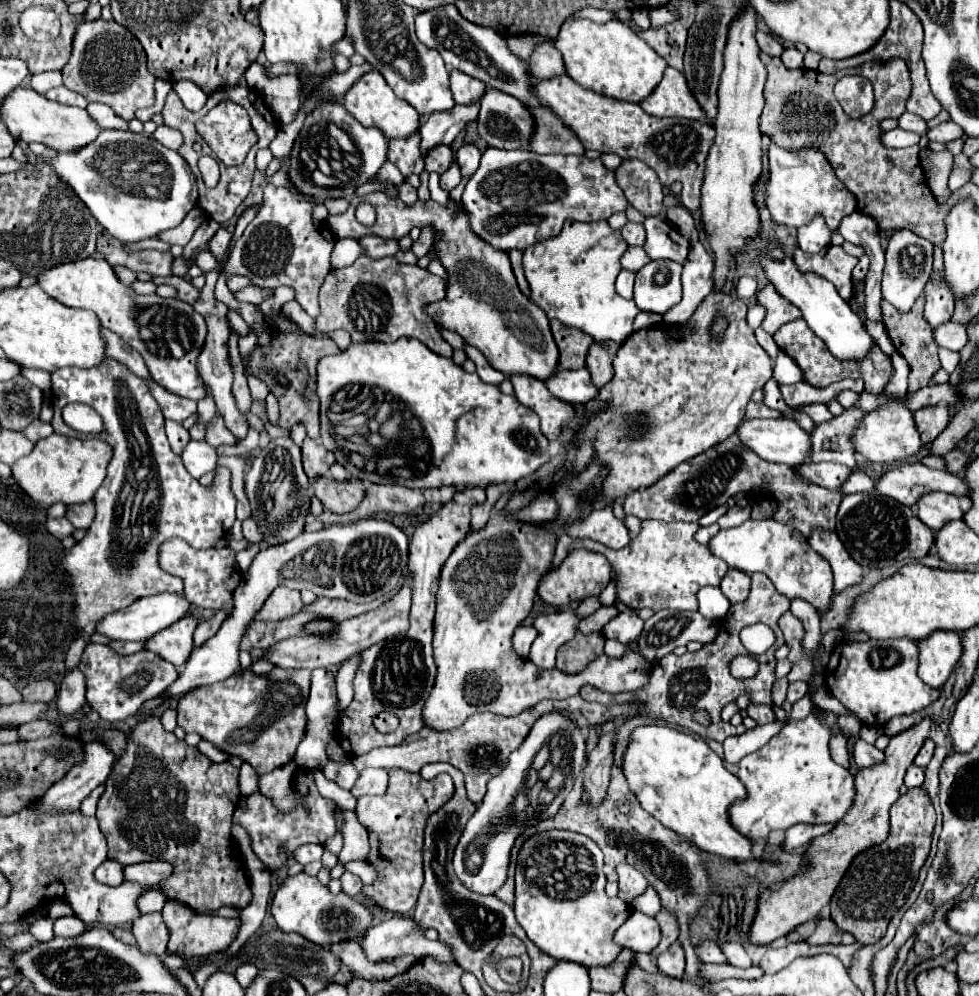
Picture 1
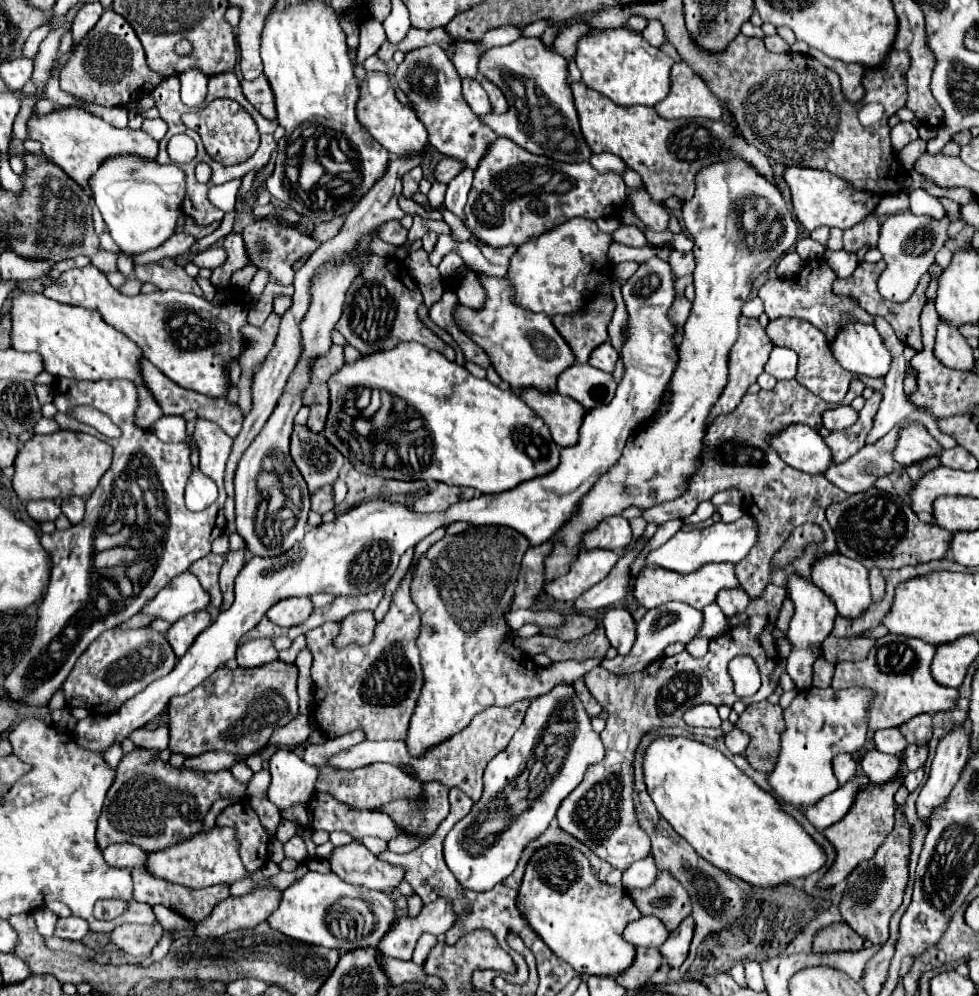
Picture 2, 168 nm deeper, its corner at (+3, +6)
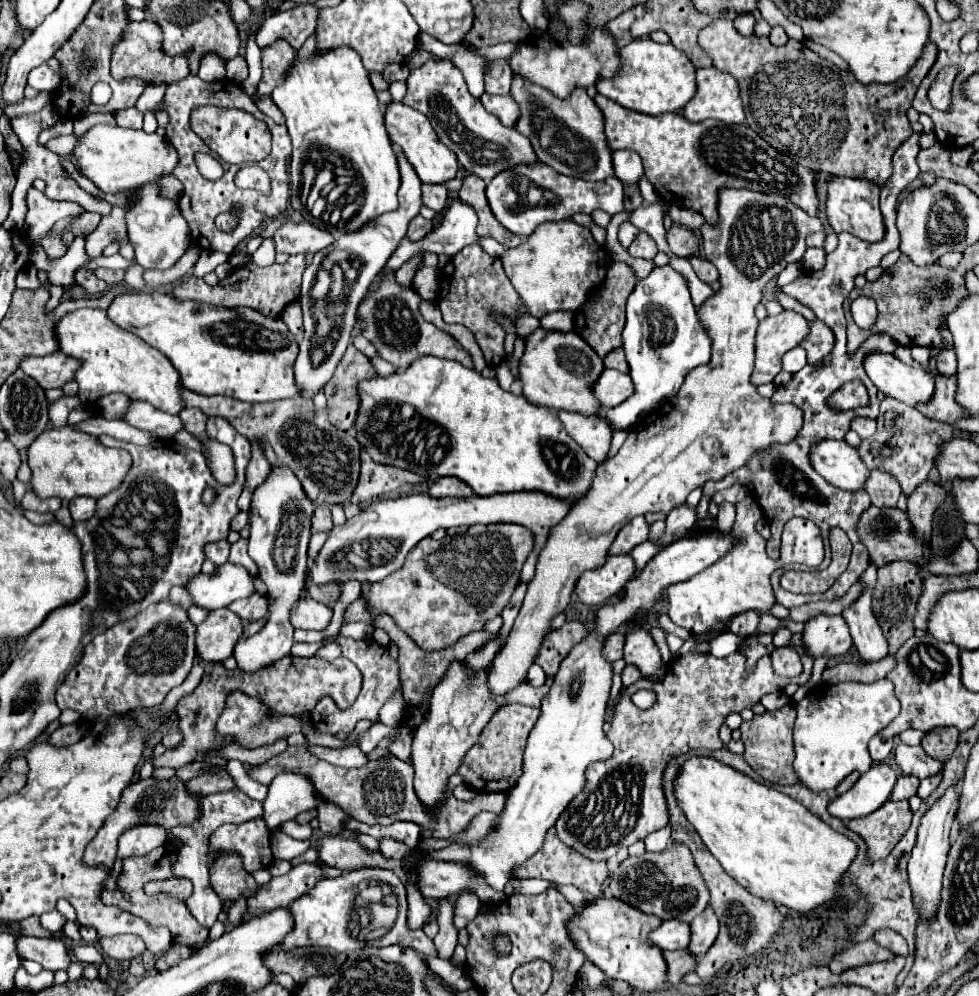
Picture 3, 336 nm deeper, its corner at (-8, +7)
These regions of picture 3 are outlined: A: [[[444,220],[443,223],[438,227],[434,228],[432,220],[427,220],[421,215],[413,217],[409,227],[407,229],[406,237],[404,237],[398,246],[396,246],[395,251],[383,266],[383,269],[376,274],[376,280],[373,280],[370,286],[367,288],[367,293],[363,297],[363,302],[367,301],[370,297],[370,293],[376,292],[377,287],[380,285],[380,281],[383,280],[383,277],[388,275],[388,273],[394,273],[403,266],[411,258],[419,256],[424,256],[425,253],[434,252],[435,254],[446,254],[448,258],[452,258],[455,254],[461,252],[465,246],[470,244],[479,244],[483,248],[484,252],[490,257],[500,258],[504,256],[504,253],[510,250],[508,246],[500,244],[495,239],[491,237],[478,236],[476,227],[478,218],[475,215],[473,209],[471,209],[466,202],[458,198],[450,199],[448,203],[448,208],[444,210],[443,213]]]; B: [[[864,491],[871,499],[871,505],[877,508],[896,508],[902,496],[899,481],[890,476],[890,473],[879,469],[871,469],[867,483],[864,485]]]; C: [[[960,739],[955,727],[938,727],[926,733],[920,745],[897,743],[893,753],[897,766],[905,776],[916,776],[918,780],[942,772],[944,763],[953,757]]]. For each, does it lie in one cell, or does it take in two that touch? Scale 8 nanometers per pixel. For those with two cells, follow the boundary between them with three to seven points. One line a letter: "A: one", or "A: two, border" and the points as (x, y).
A: two, border (434, 229), (420, 239), (412, 240), (406, 236)
B: one
C: two, border (921, 745), (929, 755), (943, 763)

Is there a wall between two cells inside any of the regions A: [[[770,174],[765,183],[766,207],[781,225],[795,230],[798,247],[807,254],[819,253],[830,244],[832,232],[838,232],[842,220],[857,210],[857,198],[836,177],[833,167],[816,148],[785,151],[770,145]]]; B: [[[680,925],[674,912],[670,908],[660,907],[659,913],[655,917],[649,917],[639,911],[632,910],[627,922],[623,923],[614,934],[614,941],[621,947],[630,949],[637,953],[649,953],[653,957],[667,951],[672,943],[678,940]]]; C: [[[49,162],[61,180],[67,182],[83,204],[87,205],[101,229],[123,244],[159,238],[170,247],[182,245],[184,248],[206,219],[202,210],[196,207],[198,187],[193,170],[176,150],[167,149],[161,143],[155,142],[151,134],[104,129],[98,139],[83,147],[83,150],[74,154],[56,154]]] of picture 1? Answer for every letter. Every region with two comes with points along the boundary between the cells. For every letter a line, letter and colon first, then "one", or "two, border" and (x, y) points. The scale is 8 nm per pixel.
A: two, border (796, 230), (799, 226), (806, 225), (813, 218), (819, 216), (832, 231)
B: two, border (653, 918), (657, 921), (661, 936), (660, 941), (651, 954)
C: two, border (195, 206), (179, 224), (164, 230), (158, 237)

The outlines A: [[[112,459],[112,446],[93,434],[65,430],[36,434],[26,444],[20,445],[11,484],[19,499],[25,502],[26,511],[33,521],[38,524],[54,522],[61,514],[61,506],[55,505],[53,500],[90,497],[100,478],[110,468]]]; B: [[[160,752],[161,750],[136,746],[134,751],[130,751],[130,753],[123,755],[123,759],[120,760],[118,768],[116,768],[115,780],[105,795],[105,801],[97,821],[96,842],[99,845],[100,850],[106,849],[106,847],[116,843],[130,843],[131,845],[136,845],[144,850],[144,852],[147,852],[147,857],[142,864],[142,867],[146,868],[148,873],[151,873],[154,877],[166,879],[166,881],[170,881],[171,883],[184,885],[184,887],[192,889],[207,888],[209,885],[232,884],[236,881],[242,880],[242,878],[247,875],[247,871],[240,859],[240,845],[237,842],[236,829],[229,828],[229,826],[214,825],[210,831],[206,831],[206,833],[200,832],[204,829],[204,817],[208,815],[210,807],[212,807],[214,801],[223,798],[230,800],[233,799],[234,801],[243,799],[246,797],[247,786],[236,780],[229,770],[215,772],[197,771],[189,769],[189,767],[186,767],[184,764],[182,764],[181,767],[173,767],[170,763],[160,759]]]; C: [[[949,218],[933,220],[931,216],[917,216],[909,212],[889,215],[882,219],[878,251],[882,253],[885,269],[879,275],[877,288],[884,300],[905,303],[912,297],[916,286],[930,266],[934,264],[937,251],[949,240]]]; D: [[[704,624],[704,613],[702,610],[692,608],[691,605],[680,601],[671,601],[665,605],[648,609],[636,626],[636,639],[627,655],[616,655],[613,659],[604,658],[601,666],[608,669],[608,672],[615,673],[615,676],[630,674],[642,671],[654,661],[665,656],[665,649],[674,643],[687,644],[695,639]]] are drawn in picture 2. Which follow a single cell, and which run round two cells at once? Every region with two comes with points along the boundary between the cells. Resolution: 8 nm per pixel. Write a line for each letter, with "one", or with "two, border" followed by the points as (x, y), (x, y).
A: two, border (52, 500), (38, 499), (25, 502)
B: two, border (200, 833), (196, 833), (190, 838), (171, 846), (147, 852)
C: one
D: one

